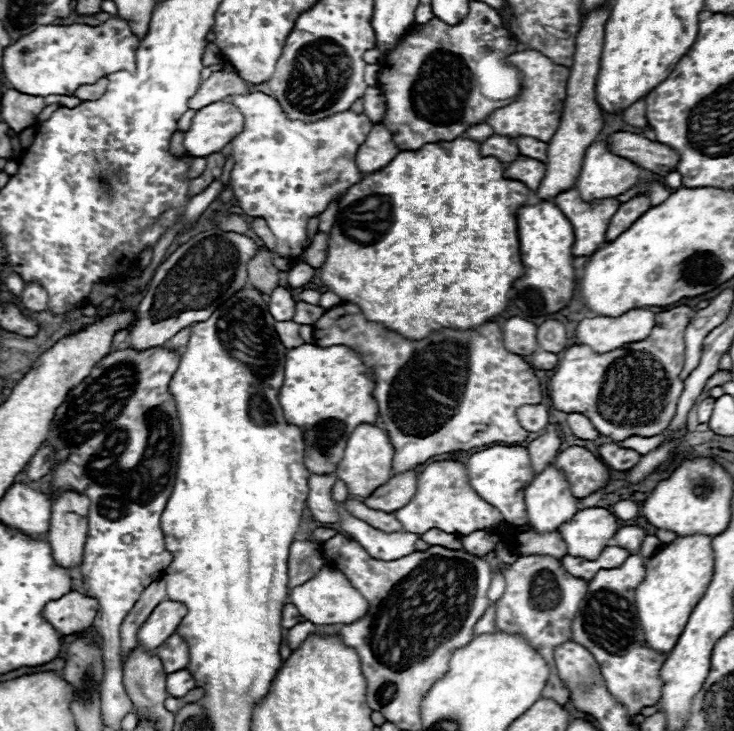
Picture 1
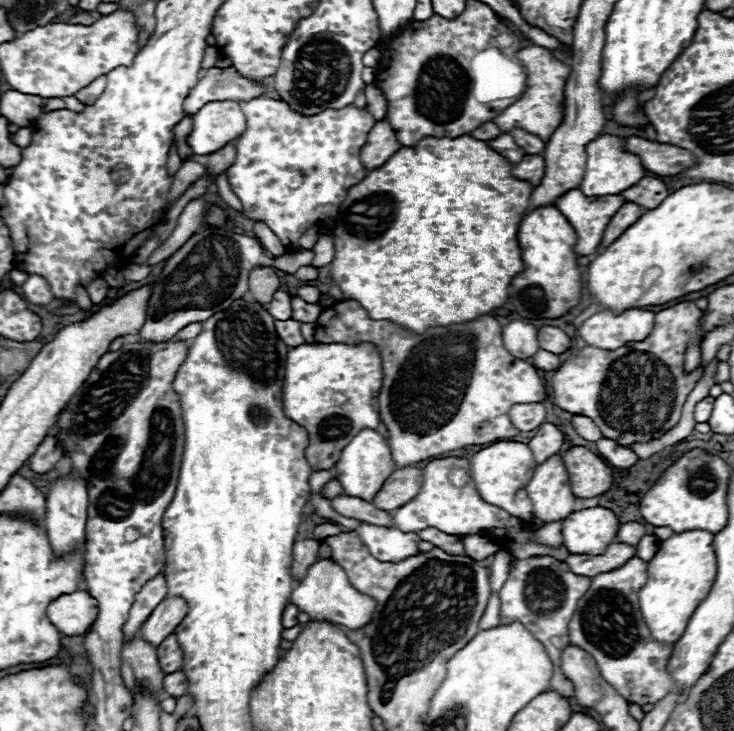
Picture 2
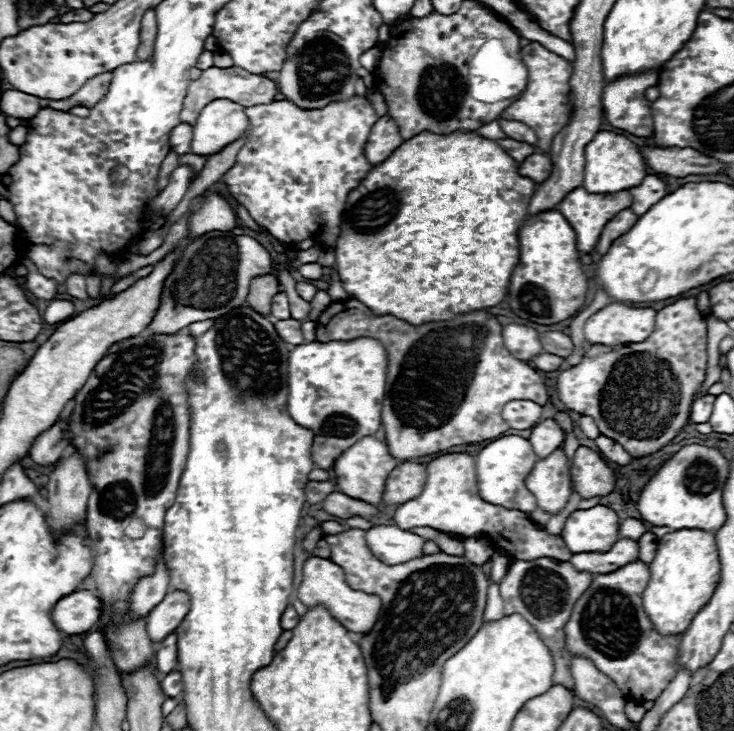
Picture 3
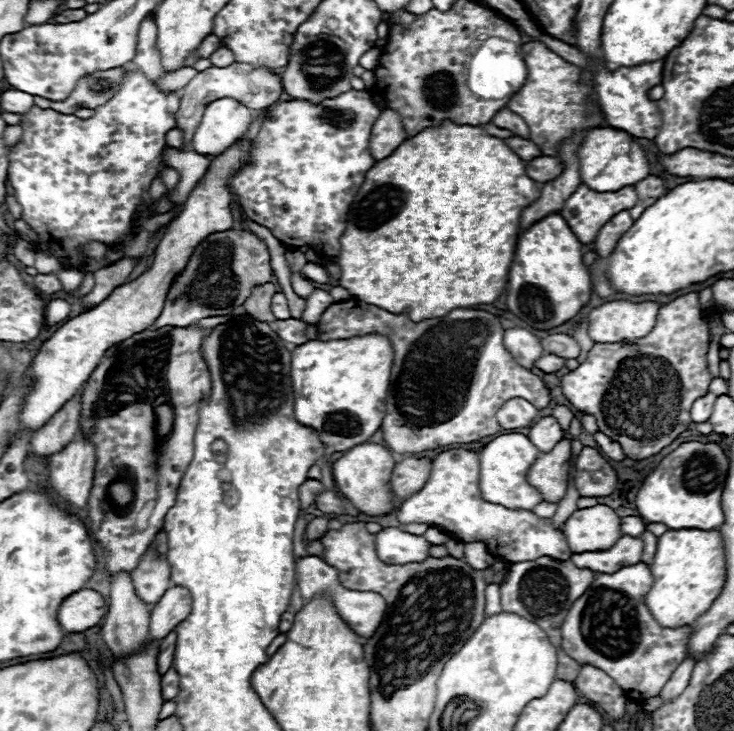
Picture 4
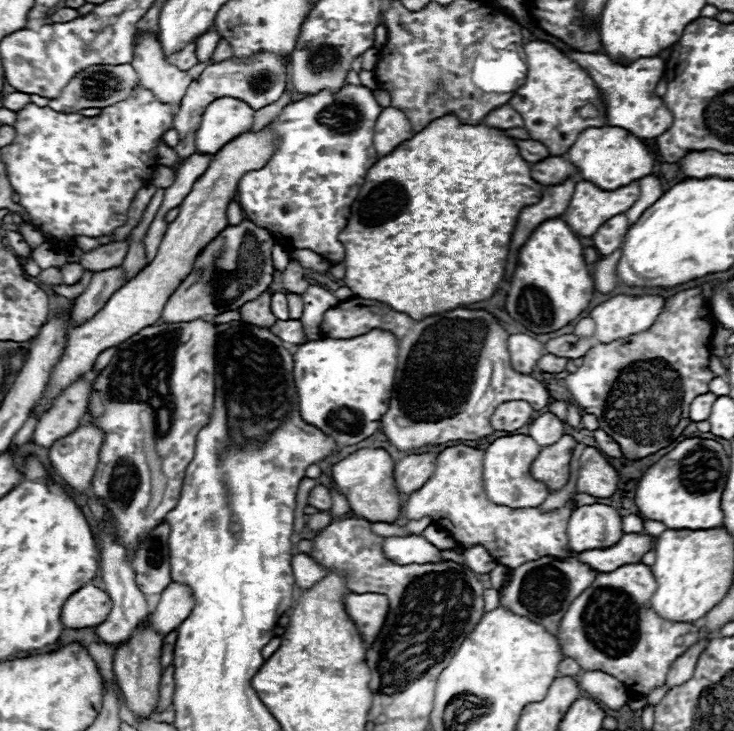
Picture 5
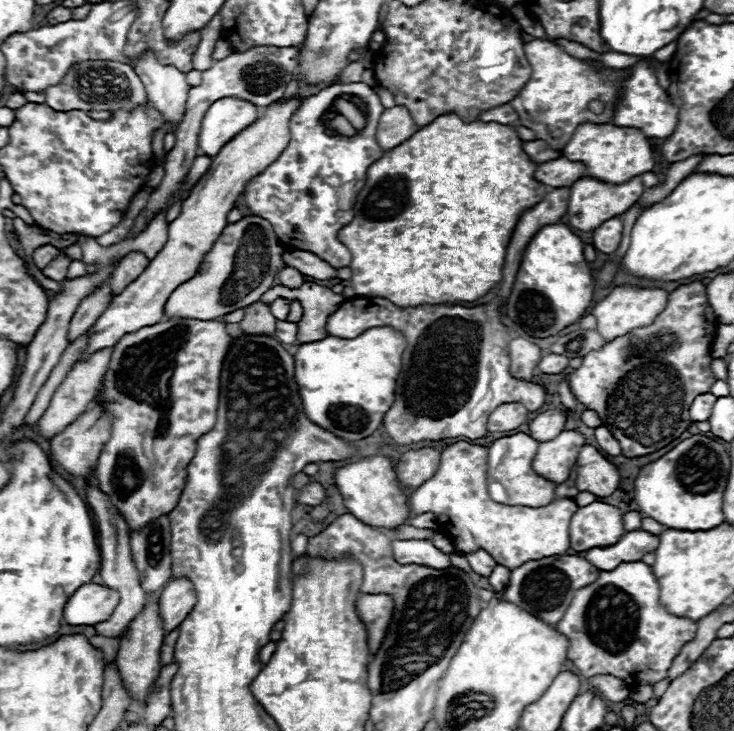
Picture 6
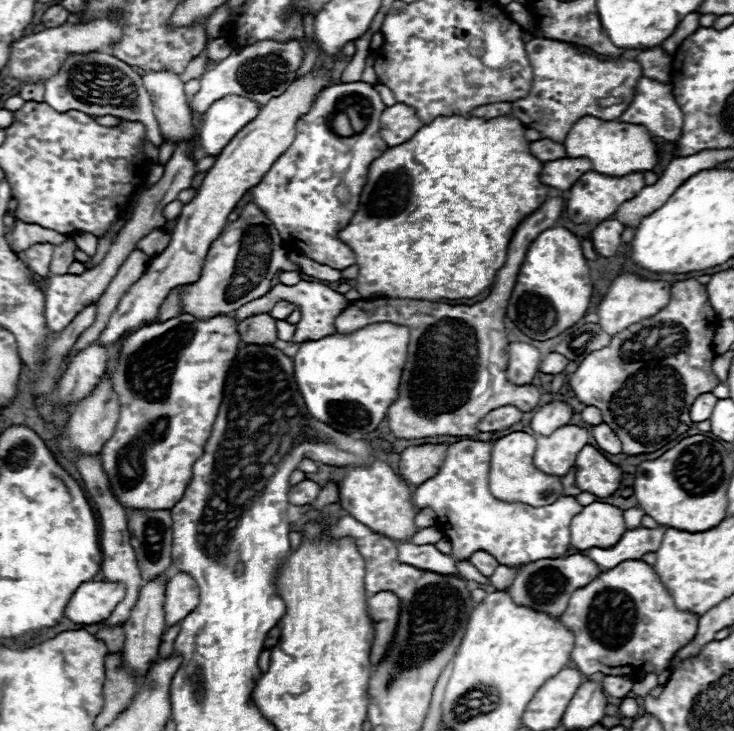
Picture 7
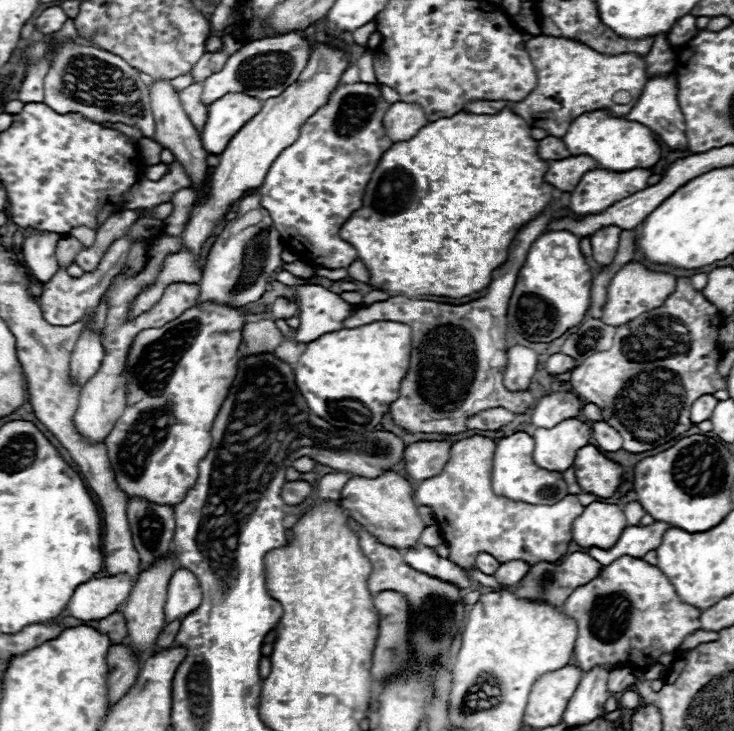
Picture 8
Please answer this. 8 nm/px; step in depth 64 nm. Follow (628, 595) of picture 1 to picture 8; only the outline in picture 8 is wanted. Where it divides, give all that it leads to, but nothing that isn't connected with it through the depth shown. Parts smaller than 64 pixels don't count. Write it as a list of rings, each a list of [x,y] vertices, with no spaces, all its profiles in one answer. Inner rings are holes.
[[[632,556],[614,560],[614,564],[602,568],[600,576],[576,588],[568,596],[564,612],[578,624],[574,658],[584,672],[598,664],[646,670],[662,654],[676,652],[688,634],[700,630],[700,610],[678,598],[660,568]],[[600,614],[604,614],[604,620],[598,620]]]

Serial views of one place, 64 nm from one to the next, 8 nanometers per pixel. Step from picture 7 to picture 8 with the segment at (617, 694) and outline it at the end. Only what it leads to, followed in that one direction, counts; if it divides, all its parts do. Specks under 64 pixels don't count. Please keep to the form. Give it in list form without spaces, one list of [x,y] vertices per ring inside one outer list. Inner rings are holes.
[[[628,666],[616,668],[616,670],[610,672],[610,678],[608,678],[608,692],[610,692],[610,694],[624,692],[624,690],[630,688],[634,682],[636,682],[636,678],[634,678],[634,674],[632,674],[632,668],[628,668]]]

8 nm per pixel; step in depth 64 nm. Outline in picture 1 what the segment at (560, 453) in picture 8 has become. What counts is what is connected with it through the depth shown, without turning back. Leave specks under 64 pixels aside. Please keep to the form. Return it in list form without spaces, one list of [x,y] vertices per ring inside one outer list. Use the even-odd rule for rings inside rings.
[[[548,464],[540,474],[536,474],[524,494],[528,528],[534,532],[556,530],[578,512],[566,476],[554,464]]]

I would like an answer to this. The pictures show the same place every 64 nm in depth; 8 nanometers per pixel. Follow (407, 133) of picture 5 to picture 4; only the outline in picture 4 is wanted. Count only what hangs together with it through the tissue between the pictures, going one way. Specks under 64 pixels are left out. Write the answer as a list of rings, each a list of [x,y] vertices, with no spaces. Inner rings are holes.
[[[384,108],[372,128],[370,154],[374,156],[374,160],[382,160],[390,156],[406,138],[408,136],[406,136],[406,130],[398,112]]]

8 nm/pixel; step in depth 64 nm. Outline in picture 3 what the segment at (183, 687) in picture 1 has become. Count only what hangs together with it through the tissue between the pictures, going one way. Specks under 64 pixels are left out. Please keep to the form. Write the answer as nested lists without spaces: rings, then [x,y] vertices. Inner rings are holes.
[[[174,670],[174,672],[168,672],[166,676],[162,676],[160,686],[162,686],[162,692],[164,692],[168,698],[180,696],[180,692],[182,692],[182,676],[180,676],[180,672]]]

